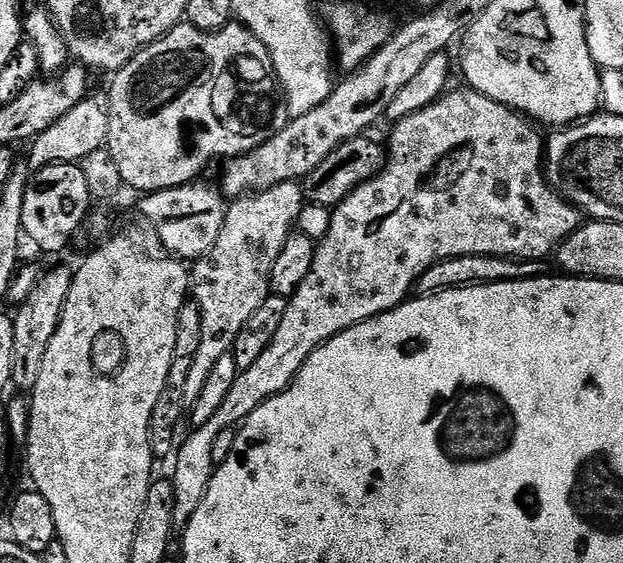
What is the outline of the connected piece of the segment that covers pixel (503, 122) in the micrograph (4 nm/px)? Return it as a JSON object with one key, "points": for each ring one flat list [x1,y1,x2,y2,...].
{"points":[[468,87,460,88,446,92,434,105,396,122,389,145,387,141,387,156,381,173,351,191,351,195,332,210,331,227,324,239,317,242,311,275,303,279,299,291,289,298,287,315,283,315,283,324,275,339,271,339,271,347,267,347,251,367,238,372,219,411,215,411,207,423,196,426,192,430,194,433,190,437,188,434,177,450,171,474,175,491,174,526,183,527,188,523,191,515,199,511,199,503,203,503,203,495,207,495,211,487,215,439,219,439,223,431,240,426,259,406,282,393,320,345,367,319,405,304,423,271,435,267,435,263,443,259,495,255,541,261,583,223,581,210,559,196,545,177,543,137,541,141,540,135,532,129,534,126,522,114,495,103,495,99,487,99,487,95]]}

